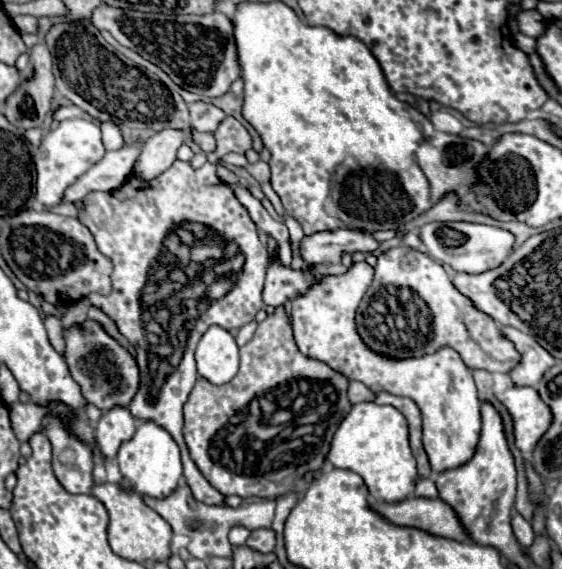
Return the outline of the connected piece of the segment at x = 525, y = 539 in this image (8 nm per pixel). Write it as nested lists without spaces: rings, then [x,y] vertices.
[[[515,514],[515,516],[513,516],[511,524],[513,524],[513,532],[515,532],[517,540],[521,542],[521,546],[529,548],[529,546],[531,546],[531,542],[533,542],[533,538],[535,538],[531,524],[529,524],[527,520],[523,520],[523,516],[519,516],[519,514]]]

